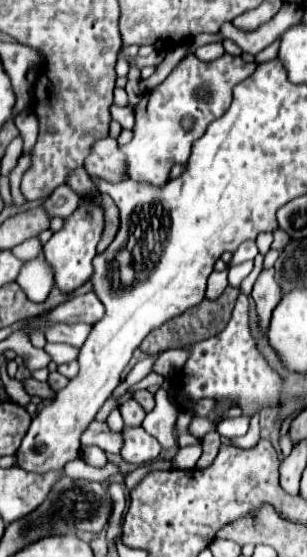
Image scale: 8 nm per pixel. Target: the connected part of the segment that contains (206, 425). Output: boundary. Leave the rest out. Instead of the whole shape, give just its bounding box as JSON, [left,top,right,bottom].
[191,415,215,439]

